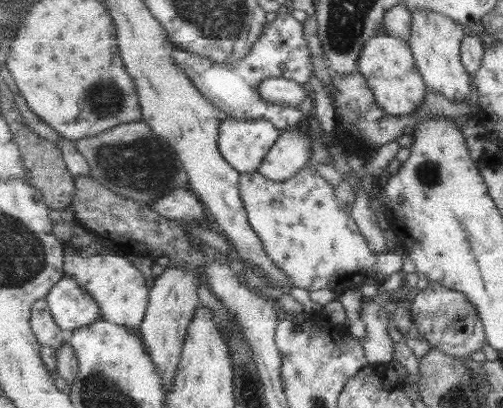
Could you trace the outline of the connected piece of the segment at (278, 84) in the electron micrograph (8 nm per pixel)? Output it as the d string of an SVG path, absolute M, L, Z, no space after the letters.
M281 77L262 82L259 91L266 100L297 107L302 106L302 102L308 98L308 92L302 83Z

